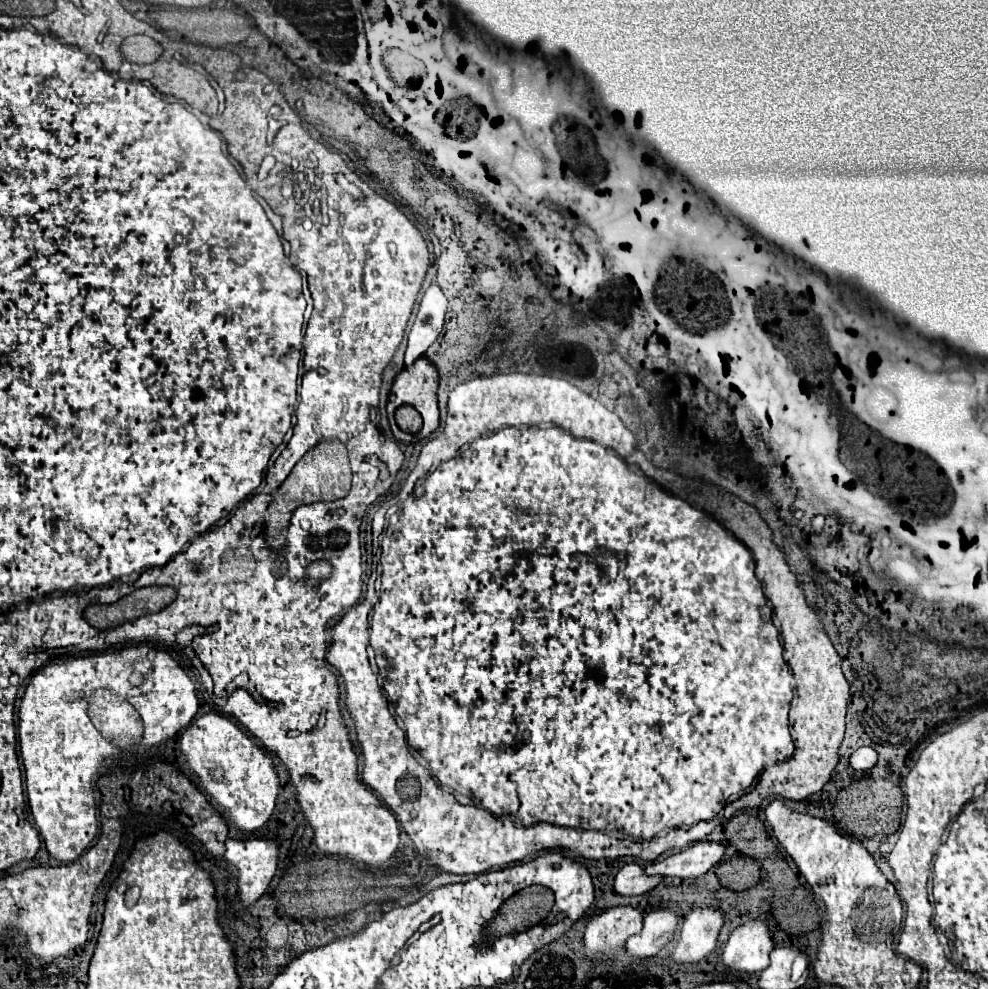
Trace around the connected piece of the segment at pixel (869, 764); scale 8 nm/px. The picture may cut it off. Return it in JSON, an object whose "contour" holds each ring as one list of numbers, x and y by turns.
{"contour":[[858,748,850,756,850,766,854,770,870,770,876,766,876,762,878,762,878,754,872,748]]}

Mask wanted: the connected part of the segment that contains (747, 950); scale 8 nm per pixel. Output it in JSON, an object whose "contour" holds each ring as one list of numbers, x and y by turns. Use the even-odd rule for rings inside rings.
{"contour":[[750,920,738,926,722,952,722,962,738,972,760,972,768,968,768,954,774,948,774,940,764,920]]}

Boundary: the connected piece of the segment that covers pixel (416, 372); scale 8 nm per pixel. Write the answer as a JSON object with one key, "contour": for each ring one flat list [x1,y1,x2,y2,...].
{"contour":[[418,358,412,366,404,368,392,384,392,394,396,406,410,404,414,406,424,420,422,430,414,436,414,440,422,440,438,428,438,370,428,358]]}

